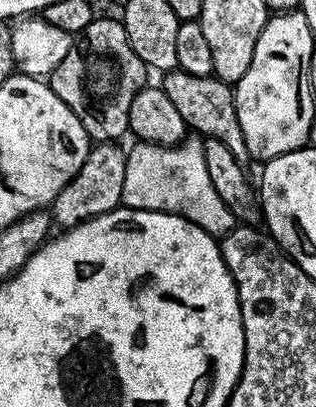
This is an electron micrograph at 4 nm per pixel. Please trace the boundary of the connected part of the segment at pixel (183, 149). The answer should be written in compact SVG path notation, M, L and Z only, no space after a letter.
M198 137L187 138L176 147L135 142L135 147L129 148L126 156L121 206L145 211L167 211L200 225L200 229L215 237L228 234L235 227L236 220L228 205L220 201L208 177L202 144L203 140Z

